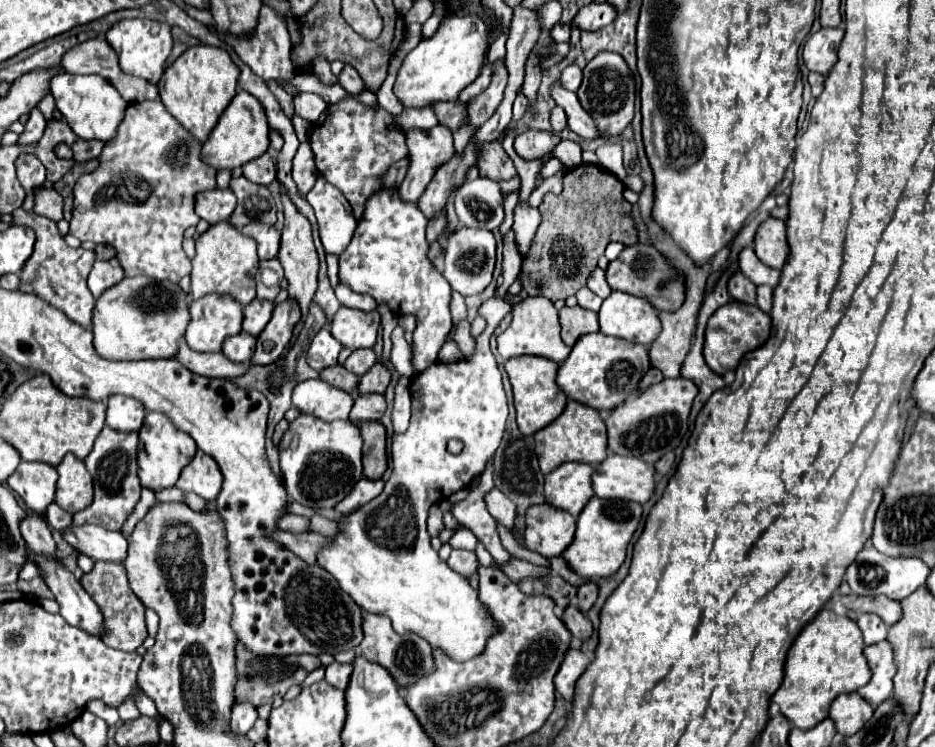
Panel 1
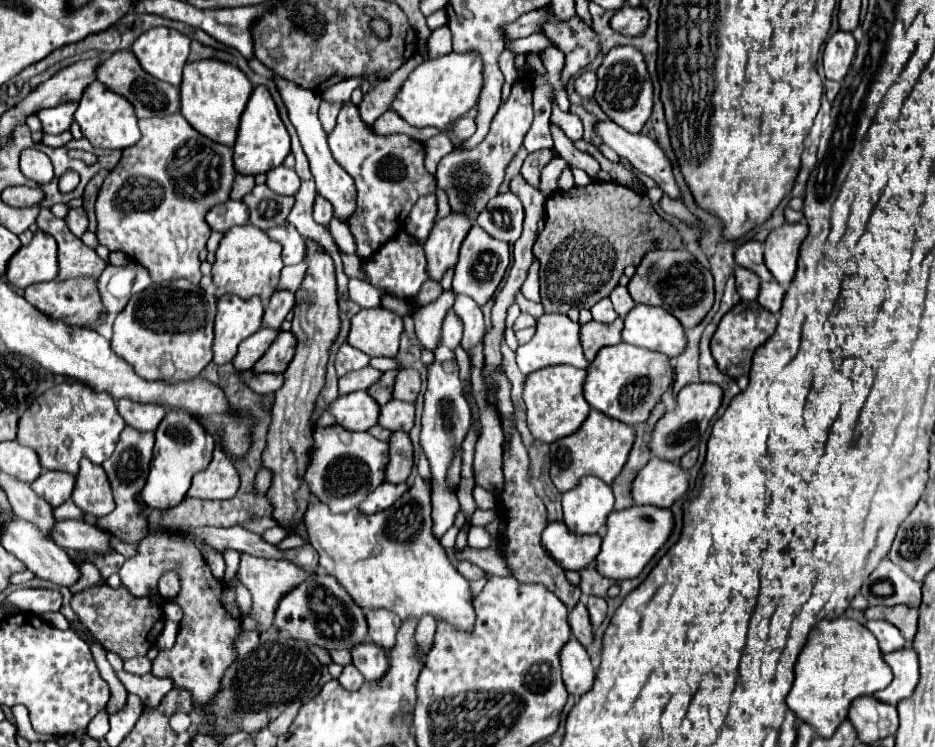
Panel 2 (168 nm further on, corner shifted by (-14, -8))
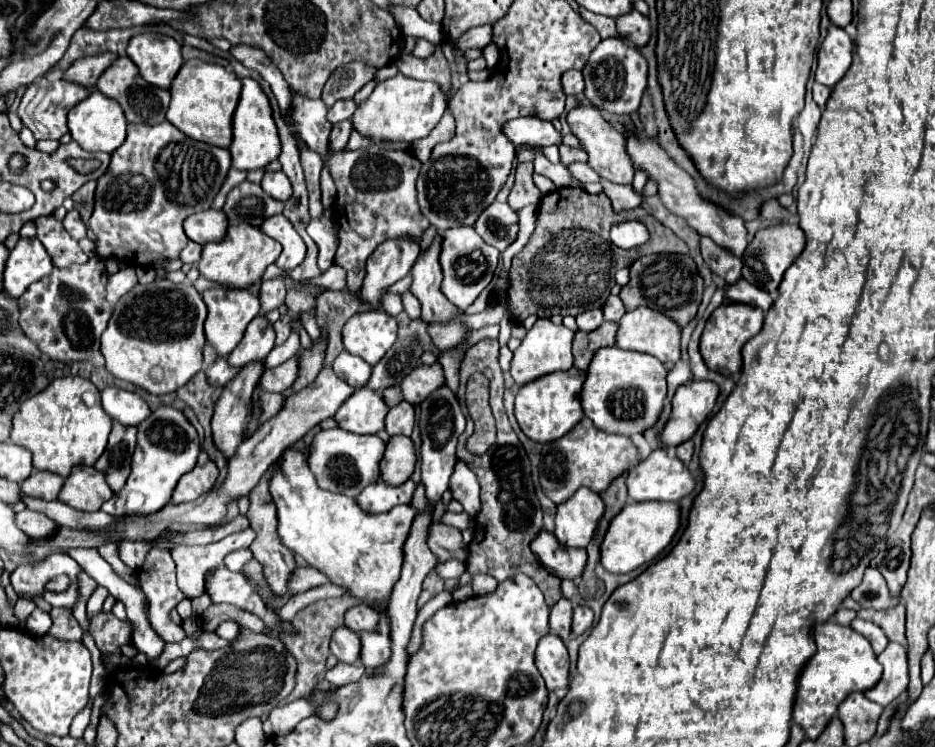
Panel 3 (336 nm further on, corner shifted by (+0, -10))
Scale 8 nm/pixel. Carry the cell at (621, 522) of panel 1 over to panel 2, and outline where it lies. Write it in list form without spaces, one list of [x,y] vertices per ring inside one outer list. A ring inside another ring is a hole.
[[[632,505],[624,511],[612,511],[606,521],[606,535],[602,537],[602,549],[596,557],[596,571],[602,577],[624,581],[634,579],[642,573],[646,563],[654,557],[654,553],[666,543],[670,537],[674,519],[670,509],[660,509],[652,505]]]

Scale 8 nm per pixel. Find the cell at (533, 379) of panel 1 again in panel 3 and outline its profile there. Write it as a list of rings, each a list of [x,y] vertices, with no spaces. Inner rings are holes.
[[[572,367],[570,371],[550,373],[520,387],[516,395],[516,419],[524,435],[536,443],[556,441],[558,437],[566,435],[584,417],[580,403],[580,391],[584,381],[586,381],[586,371]]]

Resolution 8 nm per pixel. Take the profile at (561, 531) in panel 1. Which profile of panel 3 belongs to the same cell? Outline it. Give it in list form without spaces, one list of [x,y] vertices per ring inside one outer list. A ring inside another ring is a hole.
[[[540,531],[538,537],[530,543],[530,549],[538,557],[538,561],[558,579],[578,579],[586,567],[586,549],[570,549],[562,547],[558,539]]]

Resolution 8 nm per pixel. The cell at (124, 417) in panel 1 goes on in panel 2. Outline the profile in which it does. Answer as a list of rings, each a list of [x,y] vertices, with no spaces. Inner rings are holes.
[[[120,399],[118,401],[118,413],[122,415],[122,419],[126,421],[128,427],[136,429],[136,431],[154,431],[166,409],[154,403],[136,403],[136,401],[128,401],[128,399]]]

